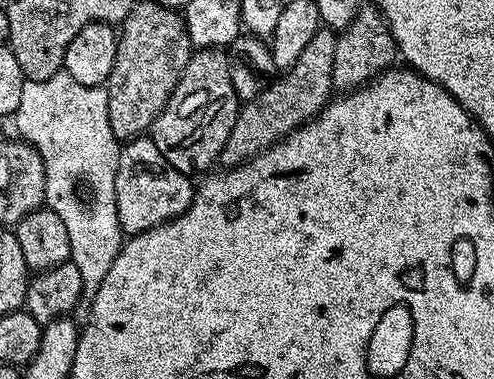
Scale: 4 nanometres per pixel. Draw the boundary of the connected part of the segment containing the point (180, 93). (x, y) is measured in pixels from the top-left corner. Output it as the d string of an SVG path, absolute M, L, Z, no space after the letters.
M201 48L190 53L187 68L183 68L183 76L175 84L175 92L171 92L163 112L159 112L152 124L151 137L171 168L197 176L200 170L208 171L208 166L220 159L238 113L239 99L231 84L228 53L221 48Z

